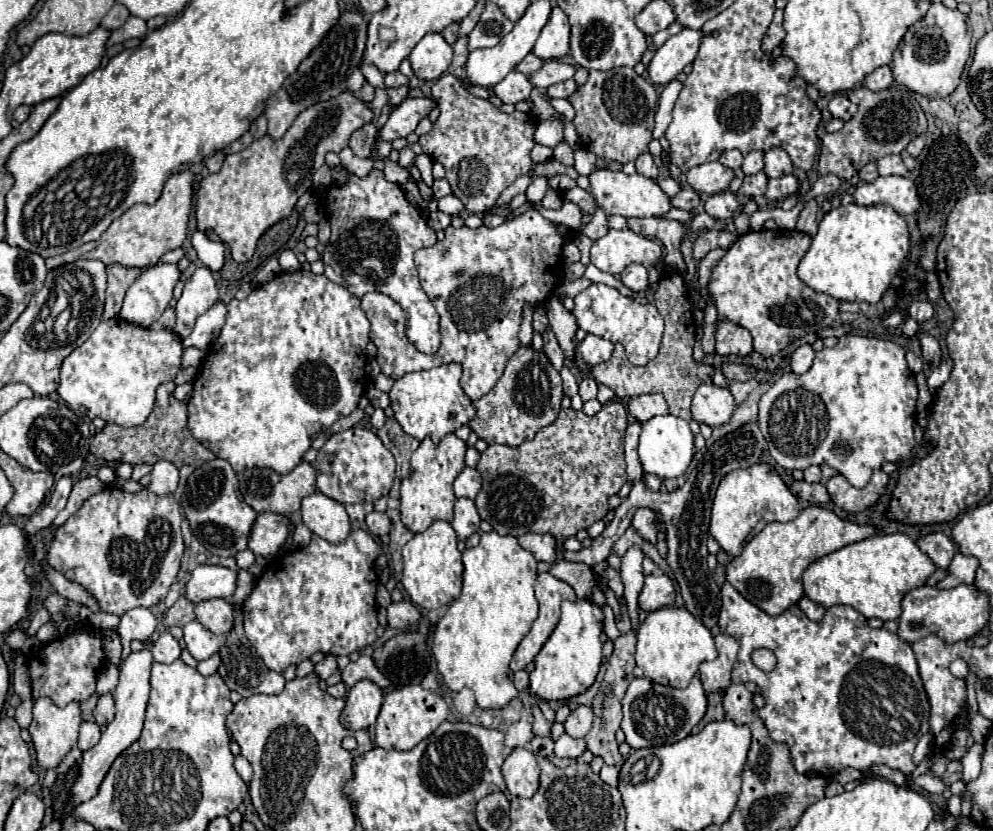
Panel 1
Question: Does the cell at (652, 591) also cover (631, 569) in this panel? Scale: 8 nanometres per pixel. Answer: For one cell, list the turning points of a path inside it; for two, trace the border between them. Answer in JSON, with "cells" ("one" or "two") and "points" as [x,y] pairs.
{"cells":"two","points":[[642,613],[639,610],[637,598],[639,597],[639,592],[641,592],[641,590],[643,589],[646,577]]}

